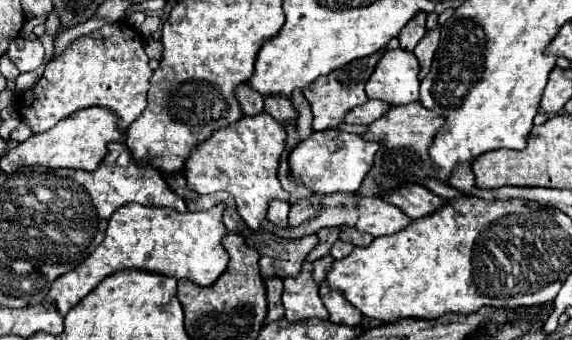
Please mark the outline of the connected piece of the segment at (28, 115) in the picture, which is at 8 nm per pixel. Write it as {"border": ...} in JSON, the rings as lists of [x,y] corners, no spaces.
{"border":[[[125,21],[105,23],[91,35],[75,39],[45,67],[45,73],[37,85],[23,93],[19,113],[33,133],[43,133],[61,119],[69,117],[73,111],[99,105],[115,111],[121,119],[119,127],[127,129],[147,105],[151,75],[153,71],[143,49],[141,33]]]}

